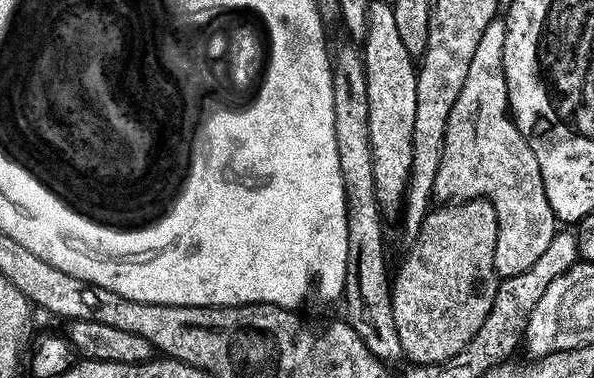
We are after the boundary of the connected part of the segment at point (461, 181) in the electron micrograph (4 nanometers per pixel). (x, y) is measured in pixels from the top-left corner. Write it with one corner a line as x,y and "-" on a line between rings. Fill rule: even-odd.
471,121
451,122
451,132
447,135
447,152
435,186
436,198
443,199
441,201
485,199
493,204
499,213
499,241
495,267
504,280
519,277
521,274
529,273
537,265
537,261
545,253
549,253
549,245
553,245
557,234
557,220
549,205
541,165
537,165
537,157
527,143
467,143
471,133

